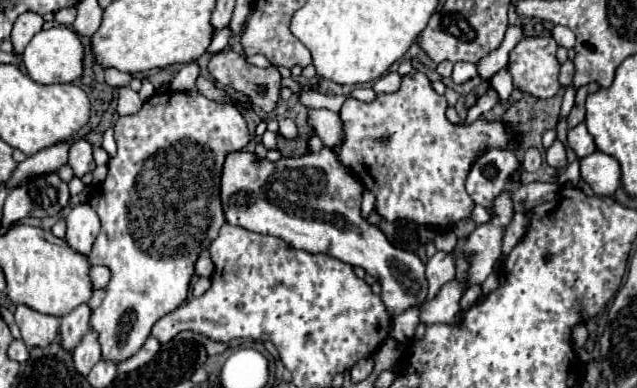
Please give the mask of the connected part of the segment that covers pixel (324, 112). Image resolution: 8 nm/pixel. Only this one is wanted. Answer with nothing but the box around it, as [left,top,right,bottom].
[308,109,344,149]

